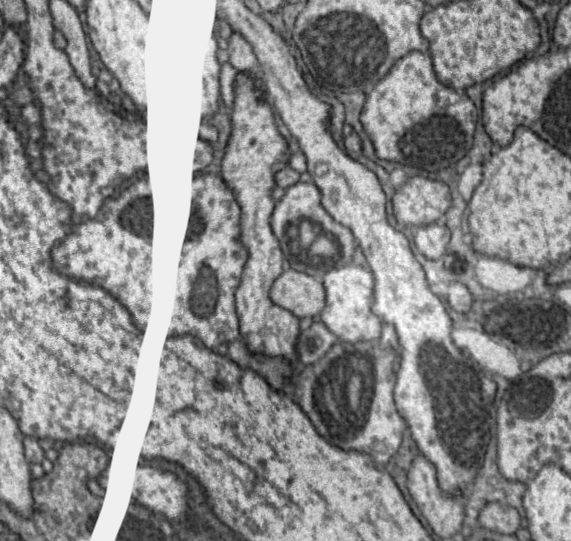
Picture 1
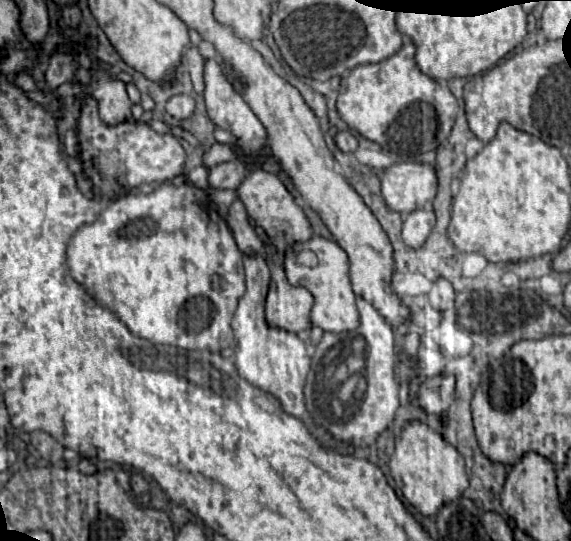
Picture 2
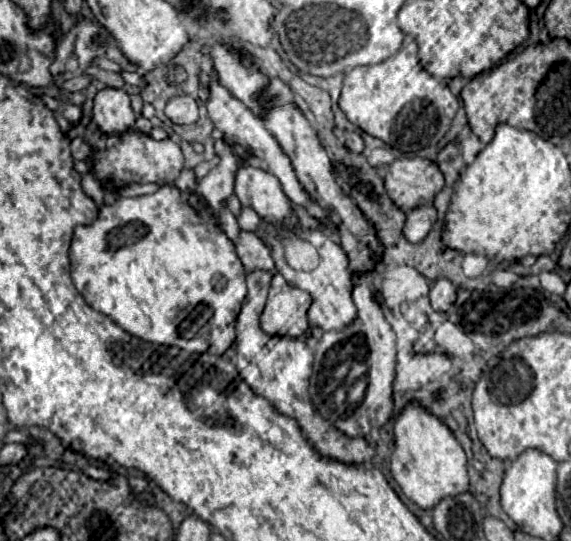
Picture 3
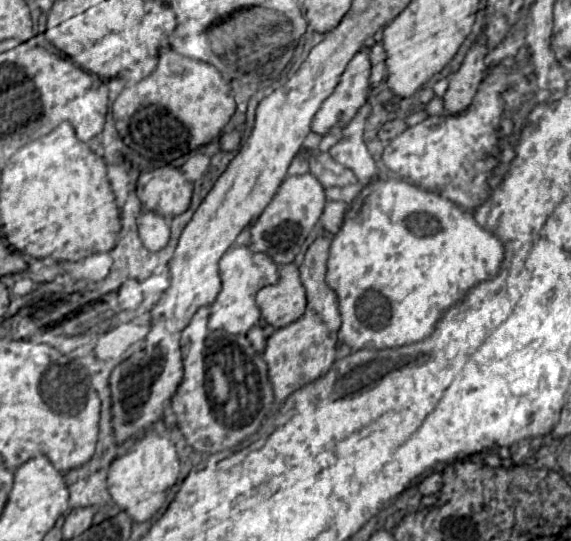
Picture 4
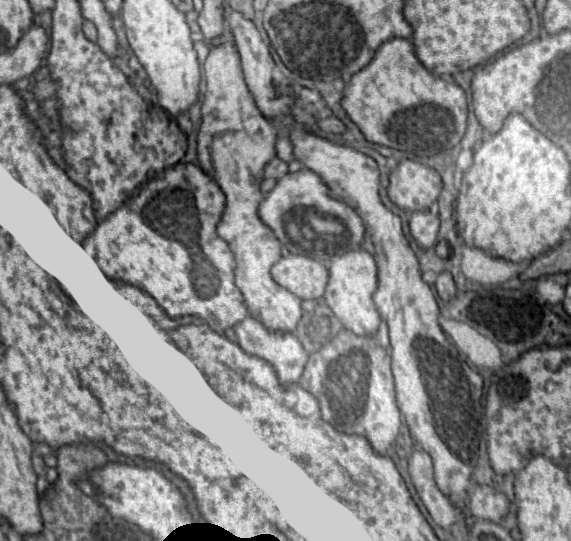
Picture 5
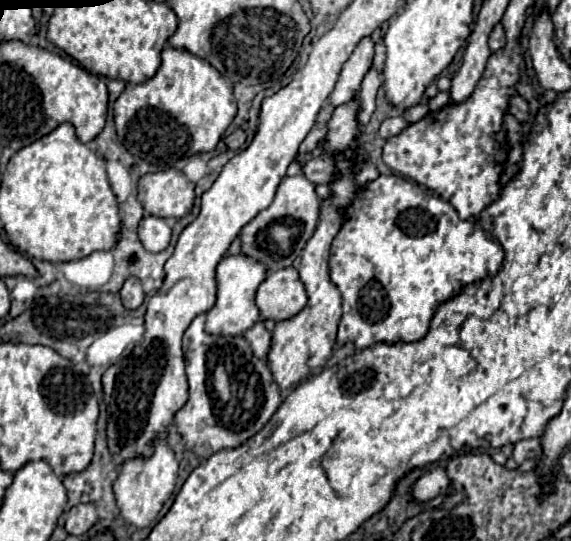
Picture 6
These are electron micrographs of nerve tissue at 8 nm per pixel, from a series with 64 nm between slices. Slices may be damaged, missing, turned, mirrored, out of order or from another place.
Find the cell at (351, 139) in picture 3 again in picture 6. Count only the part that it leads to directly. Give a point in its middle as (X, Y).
(234, 141)

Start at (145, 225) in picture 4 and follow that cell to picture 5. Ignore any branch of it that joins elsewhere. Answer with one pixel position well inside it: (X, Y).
(424, 227)

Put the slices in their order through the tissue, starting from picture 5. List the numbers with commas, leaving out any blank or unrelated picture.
5, 1, 6, 4, 2, 3

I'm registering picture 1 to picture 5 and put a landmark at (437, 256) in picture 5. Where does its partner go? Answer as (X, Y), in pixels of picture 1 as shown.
(446, 270)

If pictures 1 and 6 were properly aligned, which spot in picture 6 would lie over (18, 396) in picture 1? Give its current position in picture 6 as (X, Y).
(536, 399)

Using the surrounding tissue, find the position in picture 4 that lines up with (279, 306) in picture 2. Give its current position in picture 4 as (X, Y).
(291, 306)

